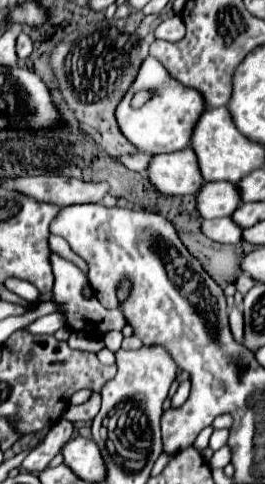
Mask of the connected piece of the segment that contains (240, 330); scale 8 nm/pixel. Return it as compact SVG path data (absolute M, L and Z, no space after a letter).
M234 306L230 310L230 328L232 328L232 334L238 342L244 340L244 318L242 318L242 310L238 306Z

